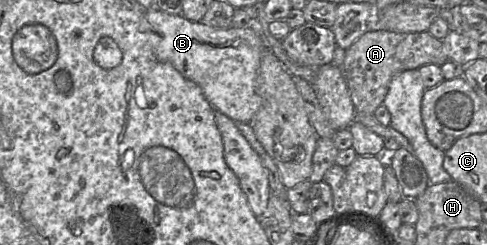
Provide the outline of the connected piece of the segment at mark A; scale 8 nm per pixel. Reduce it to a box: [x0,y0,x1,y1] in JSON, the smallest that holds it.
[342,29,448,114]

